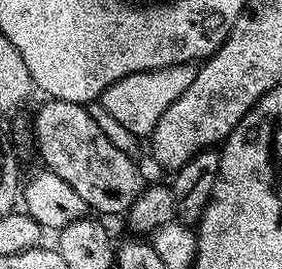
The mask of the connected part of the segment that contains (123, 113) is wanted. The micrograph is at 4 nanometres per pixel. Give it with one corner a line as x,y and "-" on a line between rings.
190,63
132,73
104,89
99,102
111,113
116,122
127,127
127,130
140,139
145,139
153,134
159,119
163,119
163,111
167,111
167,107
171,107
171,103
175,103
175,99
179,99
179,95
183,95
187,87
191,87
191,79
195,79
197,70
198,66

